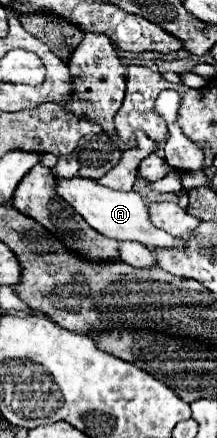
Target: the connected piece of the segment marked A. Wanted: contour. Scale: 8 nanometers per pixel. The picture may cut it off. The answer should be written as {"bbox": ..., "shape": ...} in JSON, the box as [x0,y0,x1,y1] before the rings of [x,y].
{"bbox":[56,177,176,247],"shape":[[[72,177],[72,179],[56,179],[56,193],[64,201],[68,201],[92,229],[96,229],[106,237],[112,237],[118,241],[138,241],[148,247],[172,247],[176,243],[172,235],[168,235],[166,231],[150,223],[148,209],[136,191],[114,191],[100,185],[94,179]]]}

